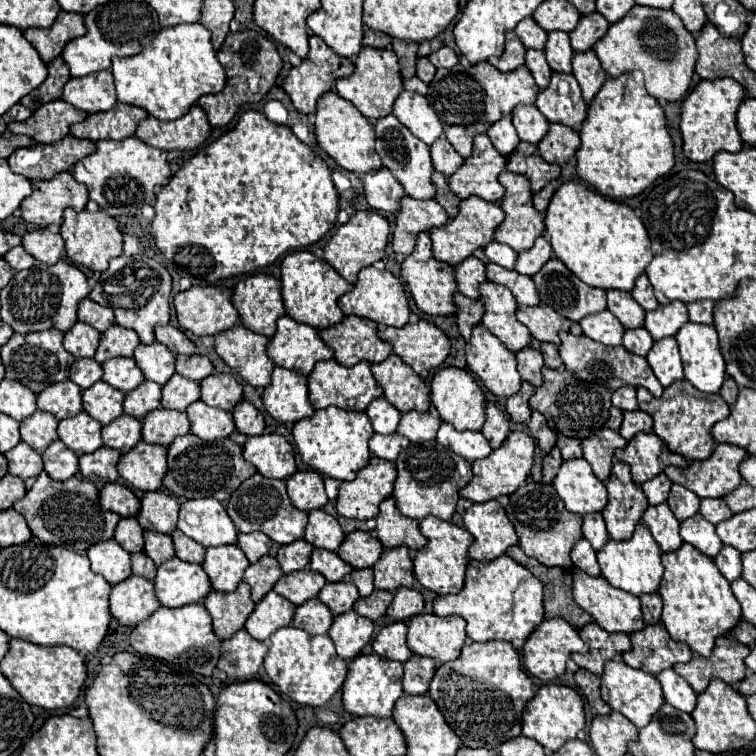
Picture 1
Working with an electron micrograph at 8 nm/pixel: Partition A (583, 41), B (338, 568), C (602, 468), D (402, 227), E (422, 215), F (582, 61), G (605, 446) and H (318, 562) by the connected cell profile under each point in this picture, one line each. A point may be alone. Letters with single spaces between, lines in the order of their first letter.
A
B H
C G
D E
F

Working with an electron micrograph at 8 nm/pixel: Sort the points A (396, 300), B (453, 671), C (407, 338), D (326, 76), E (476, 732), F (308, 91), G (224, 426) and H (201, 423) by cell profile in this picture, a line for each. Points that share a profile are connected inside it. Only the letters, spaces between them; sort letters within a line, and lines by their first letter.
A
B E
C
D F
G H

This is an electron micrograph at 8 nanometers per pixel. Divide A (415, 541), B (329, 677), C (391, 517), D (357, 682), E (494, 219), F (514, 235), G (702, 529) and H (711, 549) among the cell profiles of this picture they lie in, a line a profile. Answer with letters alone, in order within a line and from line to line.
A C
B
D
E
F
G H

